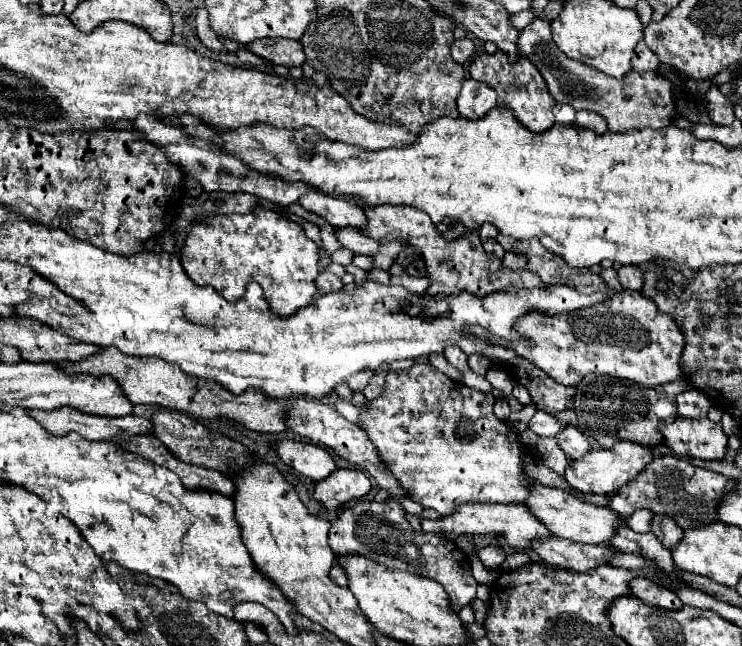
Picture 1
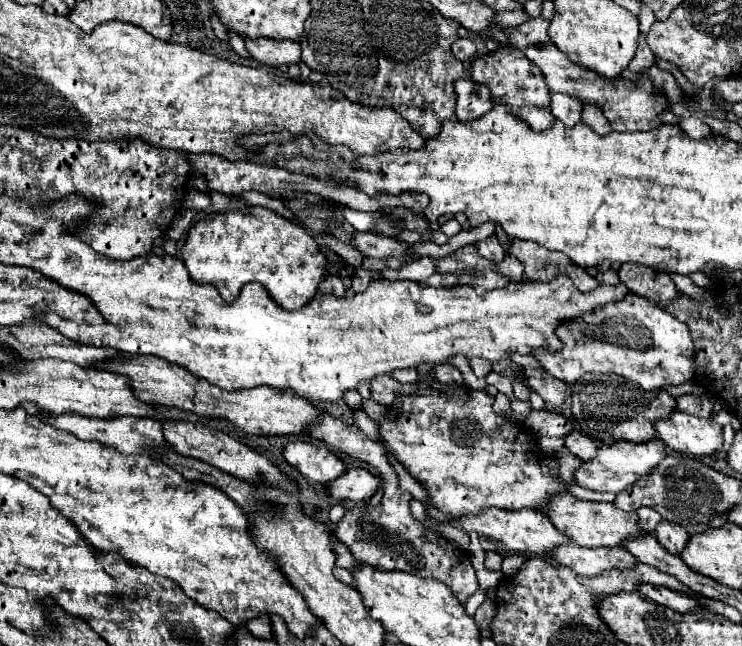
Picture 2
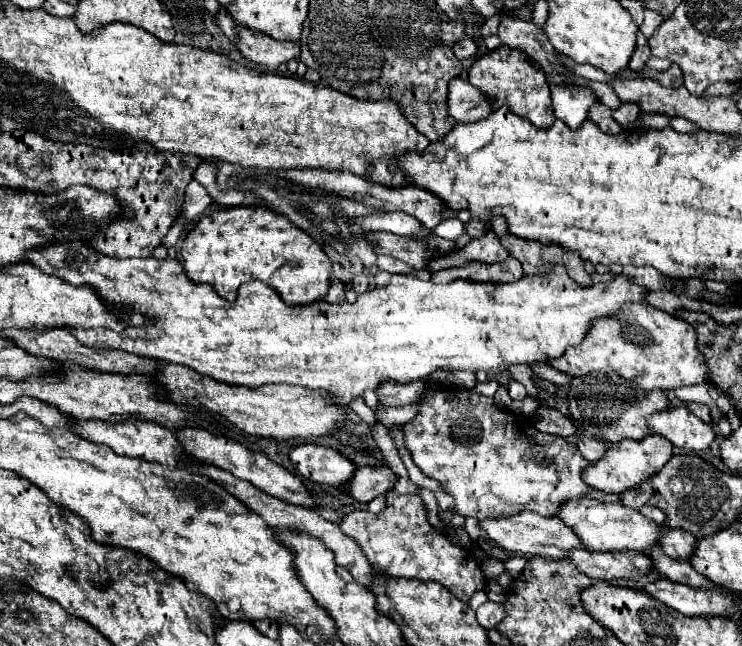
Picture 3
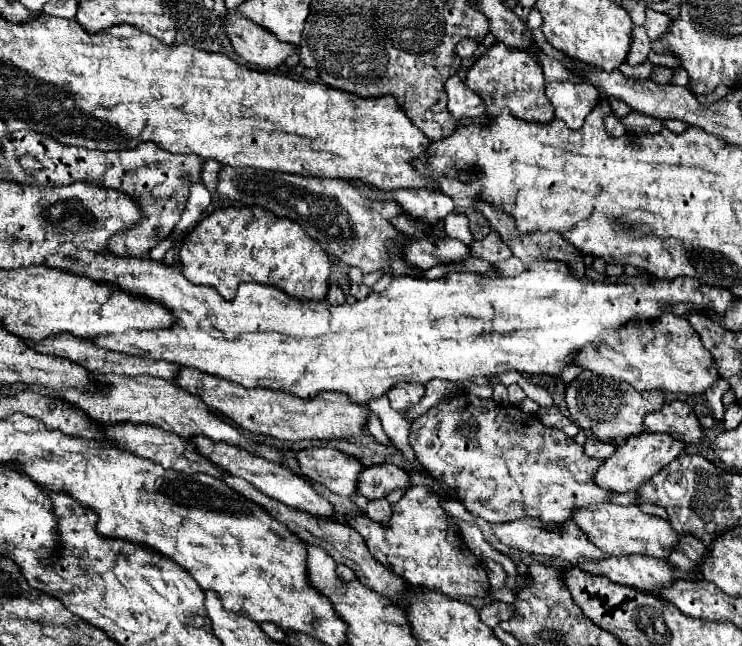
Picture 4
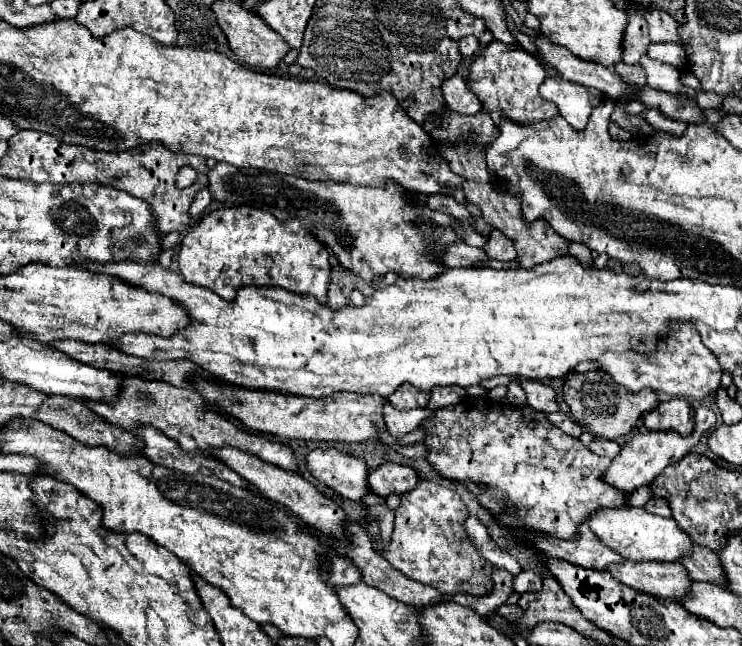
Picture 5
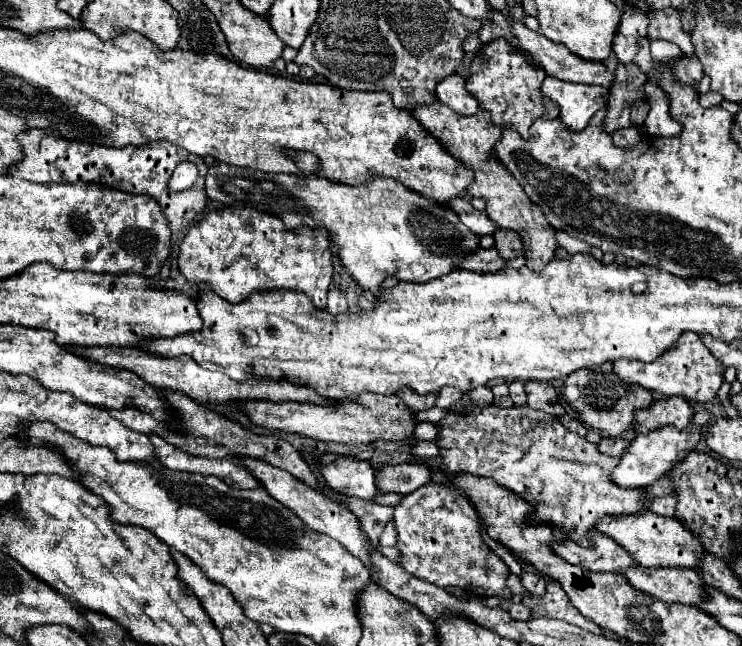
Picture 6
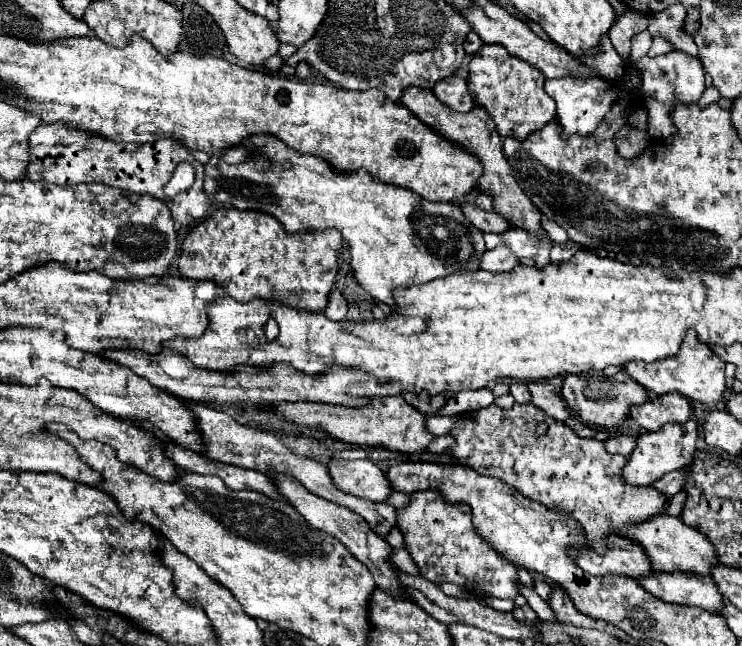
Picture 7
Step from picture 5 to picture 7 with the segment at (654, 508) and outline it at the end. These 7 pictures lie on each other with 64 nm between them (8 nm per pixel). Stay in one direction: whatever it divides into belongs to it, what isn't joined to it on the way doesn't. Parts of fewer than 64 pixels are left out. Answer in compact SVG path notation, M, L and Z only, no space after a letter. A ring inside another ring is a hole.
M678 492L672 498L668 498L668 504L666 504L664 512L670 514L670 516L678 516L680 514L680 506L684 506L684 492Z

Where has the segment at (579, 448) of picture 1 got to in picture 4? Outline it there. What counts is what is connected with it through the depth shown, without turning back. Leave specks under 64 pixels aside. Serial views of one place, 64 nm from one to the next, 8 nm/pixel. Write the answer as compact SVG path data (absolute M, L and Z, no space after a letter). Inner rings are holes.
M588 436L588 440L584 442L582 448L584 448L584 454L586 454L586 456L590 456L590 458L598 458L598 460L606 460L606 458L612 456L612 452L616 450L614 444L610 444L610 442L602 442L602 440L594 438L594 436Z

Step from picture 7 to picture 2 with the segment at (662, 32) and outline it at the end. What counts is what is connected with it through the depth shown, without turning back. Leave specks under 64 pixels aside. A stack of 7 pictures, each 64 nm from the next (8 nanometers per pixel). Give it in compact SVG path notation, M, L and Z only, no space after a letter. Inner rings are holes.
M642 6L642 8L640 8L640 14L638 14L638 20L640 20L640 32L642 32L642 34L646 34L646 32L648 32L648 28L650 28L650 24L654 24L654 22L656 22L652 8Z

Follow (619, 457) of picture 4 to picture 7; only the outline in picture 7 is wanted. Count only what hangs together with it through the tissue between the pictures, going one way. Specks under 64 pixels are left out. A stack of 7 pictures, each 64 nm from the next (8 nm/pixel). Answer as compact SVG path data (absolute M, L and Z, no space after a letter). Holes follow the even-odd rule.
M696 417L688 420L686 424L666 424L656 432L646 432L638 436L636 448L632 450L626 466L622 468L622 480L630 486L650 486L664 474L684 468L692 460L692 454L696 450L696 438L698 438L698 418Z

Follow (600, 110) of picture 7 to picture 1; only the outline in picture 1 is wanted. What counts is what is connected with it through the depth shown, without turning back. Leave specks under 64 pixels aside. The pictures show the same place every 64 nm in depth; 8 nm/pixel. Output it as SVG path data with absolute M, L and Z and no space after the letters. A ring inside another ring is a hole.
M556 104L556 108L554 108L556 122L560 122L560 124L572 124L574 122L574 114L576 112L572 112L572 108L568 108L566 104Z

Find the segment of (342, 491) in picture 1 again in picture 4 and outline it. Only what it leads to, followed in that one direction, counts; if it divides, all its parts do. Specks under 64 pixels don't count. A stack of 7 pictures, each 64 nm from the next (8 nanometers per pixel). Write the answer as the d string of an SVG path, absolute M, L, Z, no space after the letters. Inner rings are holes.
M378 464L364 468L360 472L358 494L368 500L376 500L376 498L386 498L392 490L404 486L410 486L410 476L406 470L394 464Z

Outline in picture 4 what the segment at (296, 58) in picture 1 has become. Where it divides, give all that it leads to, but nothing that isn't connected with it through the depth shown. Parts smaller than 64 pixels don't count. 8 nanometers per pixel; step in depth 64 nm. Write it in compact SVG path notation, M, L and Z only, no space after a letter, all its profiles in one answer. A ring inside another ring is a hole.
M232 12L230 18L224 20L224 28L236 54L262 70L280 66L290 54L298 50L294 44L276 40L274 36L270 36L270 32L264 32L264 28L252 24L250 20L244 20L236 12Z

